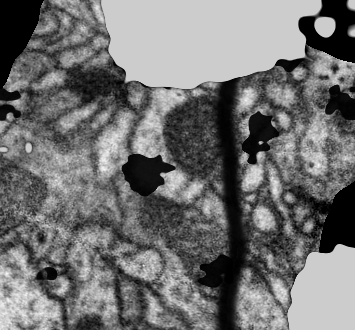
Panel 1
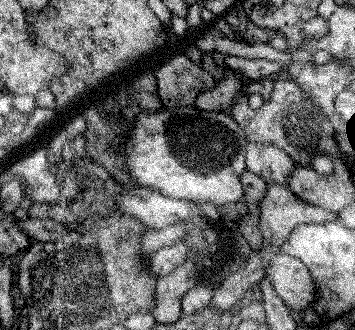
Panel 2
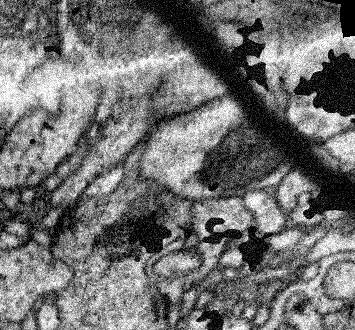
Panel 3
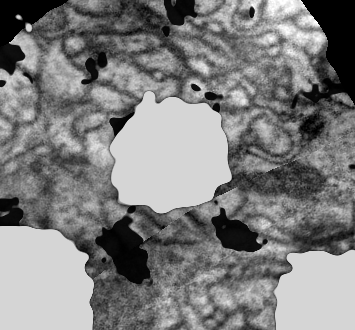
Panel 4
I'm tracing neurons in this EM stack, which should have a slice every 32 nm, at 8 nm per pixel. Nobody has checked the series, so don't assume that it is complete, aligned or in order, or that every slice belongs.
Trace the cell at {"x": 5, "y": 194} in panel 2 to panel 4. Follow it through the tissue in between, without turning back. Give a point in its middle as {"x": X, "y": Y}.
{"x": 235, "y": 322}

